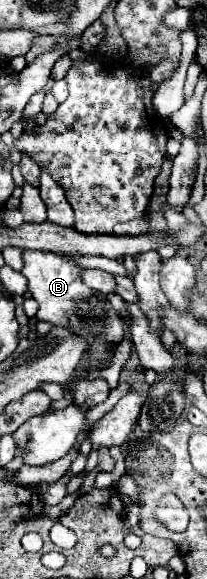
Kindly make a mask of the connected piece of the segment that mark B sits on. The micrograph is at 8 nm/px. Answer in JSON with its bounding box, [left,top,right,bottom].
[23,250,123,366]

